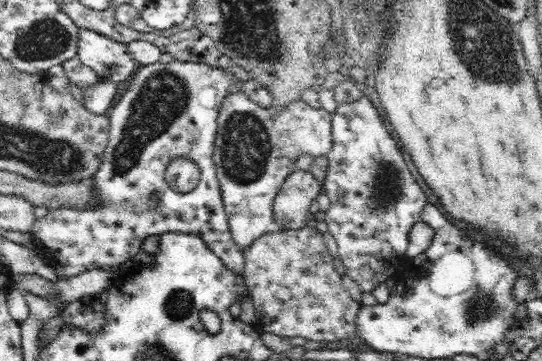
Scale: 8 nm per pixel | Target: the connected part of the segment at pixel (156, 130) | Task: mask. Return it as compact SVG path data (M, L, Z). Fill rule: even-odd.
M171 61L167 65L161 62L139 65L126 83L125 93L107 112L110 117L108 145L93 179L95 203L85 209L57 207L49 210L45 217L36 219L31 227L31 234L38 241L38 245L41 245L36 251L53 267L59 279L85 271L117 272L123 262L133 260L147 237L165 232L198 235L231 271L243 275L245 256L234 243L230 232L213 159L218 115L233 81L234 77L228 69L225 71L206 63ZM175 158L189 158L199 166L200 181L189 193L178 194L169 189L166 182L167 166ZM153 194L157 195L157 201L152 201Z

